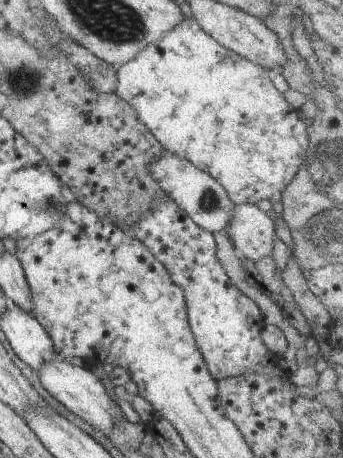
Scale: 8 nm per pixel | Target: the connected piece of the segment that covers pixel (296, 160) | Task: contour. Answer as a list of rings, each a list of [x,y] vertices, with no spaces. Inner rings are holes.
[[[187,17],[176,28],[172,28],[164,38],[156,41],[156,44],[150,44],[146,50],[142,50],[134,60],[122,64],[117,70],[115,93],[124,102],[127,102],[137,112],[137,116],[145,127],[156,137],[167,153],[172,153],[182,160],[188,160],[190,164],[194,164],[196,168],[200,168],[207,172],[212,178],[215,178],[226,192],[234,204],[255,204],[259,205],[263,201],[269,201],[271,204],[280,201],[284,188],[294,180],[294,176],[299,174],[300,167],[307,158],[308,147],[310,146],[309,134],[307,126],[298,117],[298,110],[294,110],[284,98],[284,94],[280,93],[272,83],[273,74],[256,64],[252,64],[250,60],[246,60],[237,52],[229,51],[219,42],[216,42],[210,35],[206,34],[198,21],[193,17]]]

